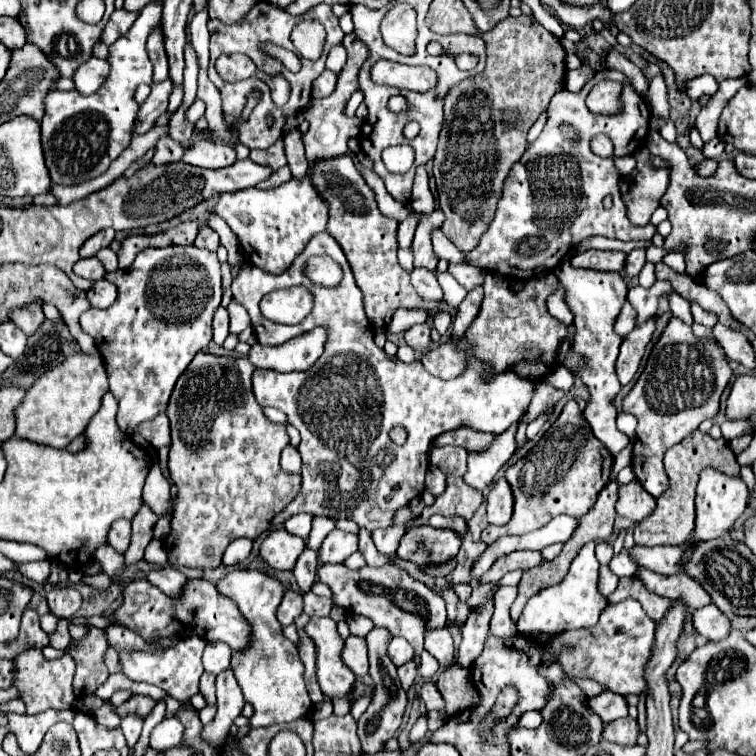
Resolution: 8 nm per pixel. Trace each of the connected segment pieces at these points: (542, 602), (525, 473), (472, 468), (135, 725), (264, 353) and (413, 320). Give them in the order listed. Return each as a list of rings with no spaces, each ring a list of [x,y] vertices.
[[[588,542],[582,546],[578,556],[574,558],[568,574],[564,580],[556,586],[550,586],[546,590],[540,590],[536,596],[532,596],[518,620],[518,628],[526,628],[530,634],[546,634],[556,636],[566,630],[574,628],[590,628],[598,622],[598,616],[608,606],[606,598],[598,590],[598,560],[594,556],[594,542]]]
[[[570,400],[558,420],[548,428],[540,442],[516,464],[506,470],[506,480],[514,492],[514,516],[504,526],[486,526],[482,540],[486,544],[494,538],[514,534],[522,536],[526,532],[546,526],[554,516],[582,516],[596,502],[598,492],[610,482],[612,472],[612,454],[596,440],[588,422],[584,420],[578,404]]]
[[[516,424],[510,426],[504,434],[500,434],[494,440],[494,444],[488,450],[468,456],[468,472],[464,474],[464,482],[470,488],[482,492],[492,484],[498,470],[510,460],[512,452],[516,450],[516,442],[514,442],[516,428],[518,428]]]
[[[126,716],[126,720],[122,720],[122,732],[124,732],[124,736],[126,736],[126,742],[128,742],[128,746],[130,746],[130,752],[132,752],[132,748],[134,748],[134,744],[136,744],[136,740],[138,740],[138,736],[140,736],[140,730],[142,730],[142,720],[134,720],[132,716]]]
[[[318,326],[306,334],[300,334],[298,338],[292,338],[290,342],[284,342],[282,346],[270,348],[254,344],[248,358],[256,368],[272,368],[278,372],[306,370],[322,356],[326,334],[328,330],[324,326]]]
[[[396,310],[394,318],[388,326],[388,332],[398,334],[420,322],[426,322],[426,310]]]

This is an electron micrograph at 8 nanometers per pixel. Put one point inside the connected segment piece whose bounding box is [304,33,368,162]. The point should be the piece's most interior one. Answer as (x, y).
(330, 130)

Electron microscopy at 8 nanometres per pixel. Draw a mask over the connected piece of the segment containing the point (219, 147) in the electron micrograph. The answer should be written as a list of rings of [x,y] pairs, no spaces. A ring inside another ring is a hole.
[[[198,140],[192,146],[184,148],[186,164],[200,168],[224,168],[236,162],[236,152],[230,144],[214,142],[214,140]]]

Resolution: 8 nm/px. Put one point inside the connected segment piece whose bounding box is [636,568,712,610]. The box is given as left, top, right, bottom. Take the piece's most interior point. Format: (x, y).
(678, 586)

